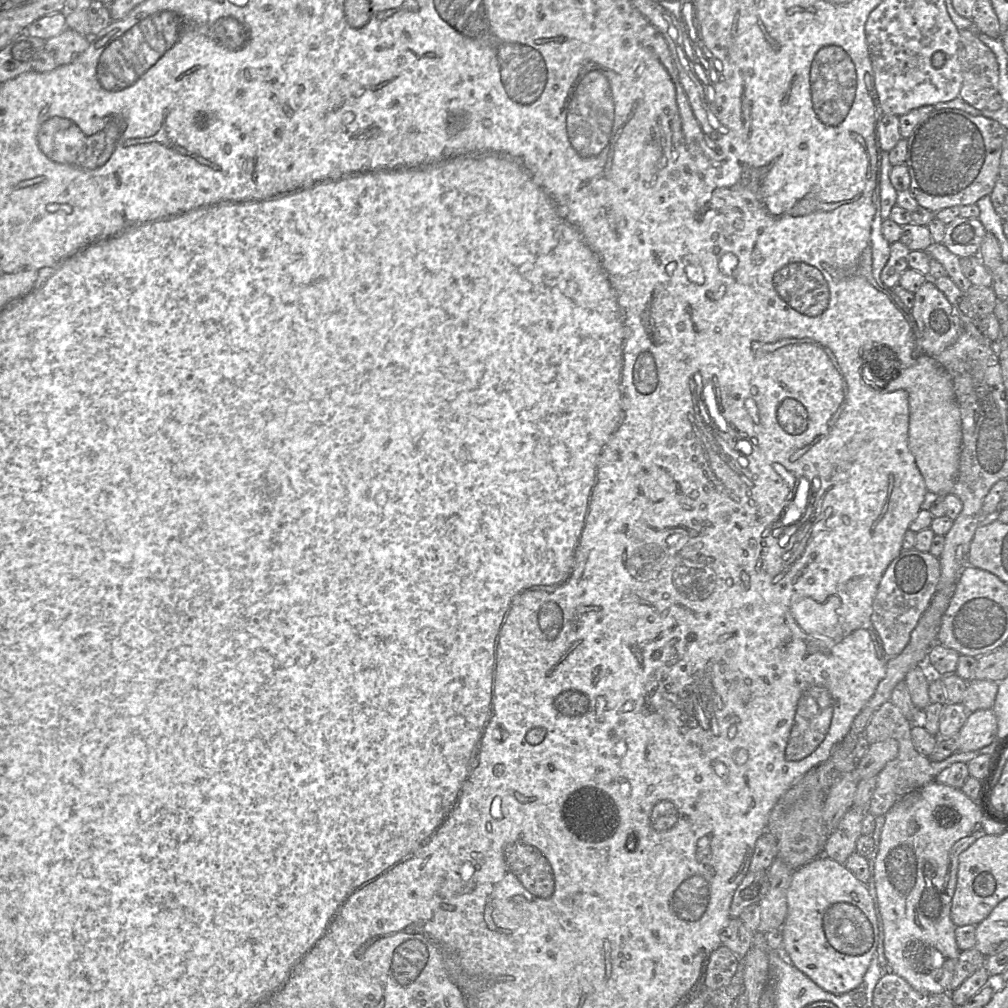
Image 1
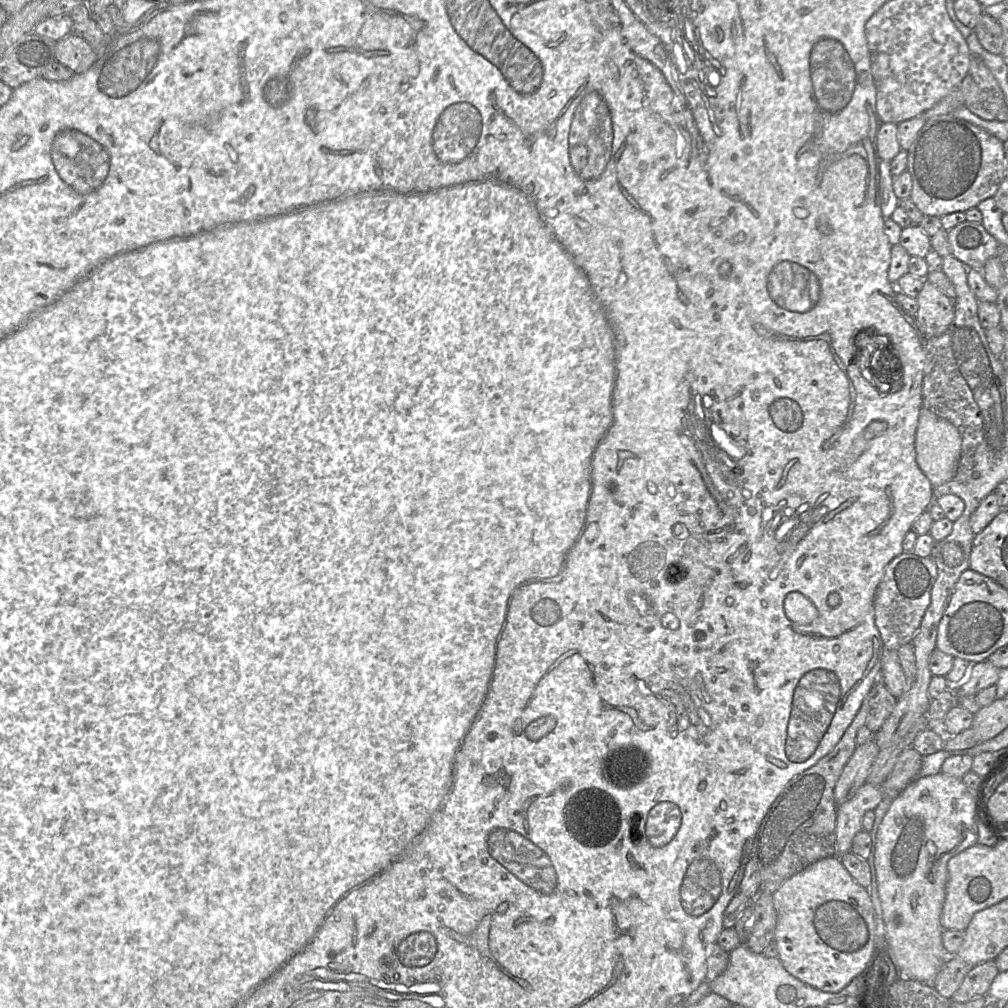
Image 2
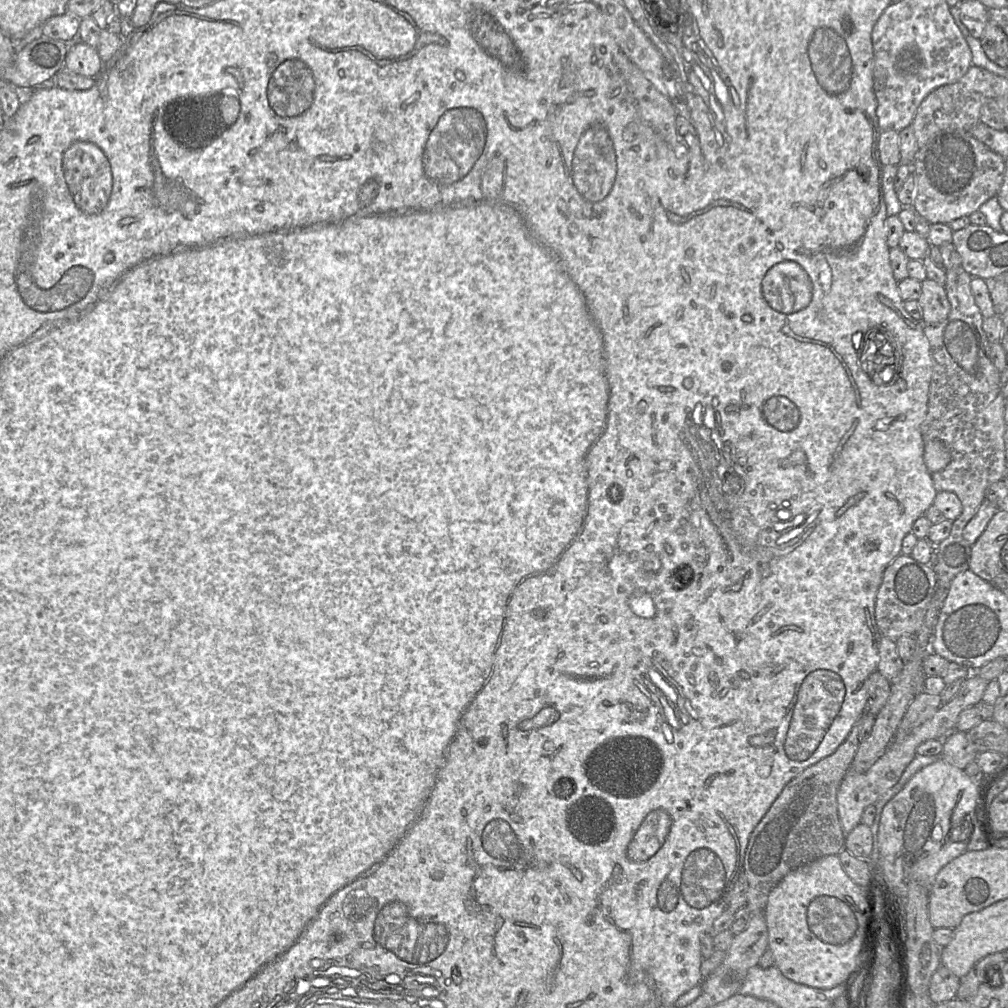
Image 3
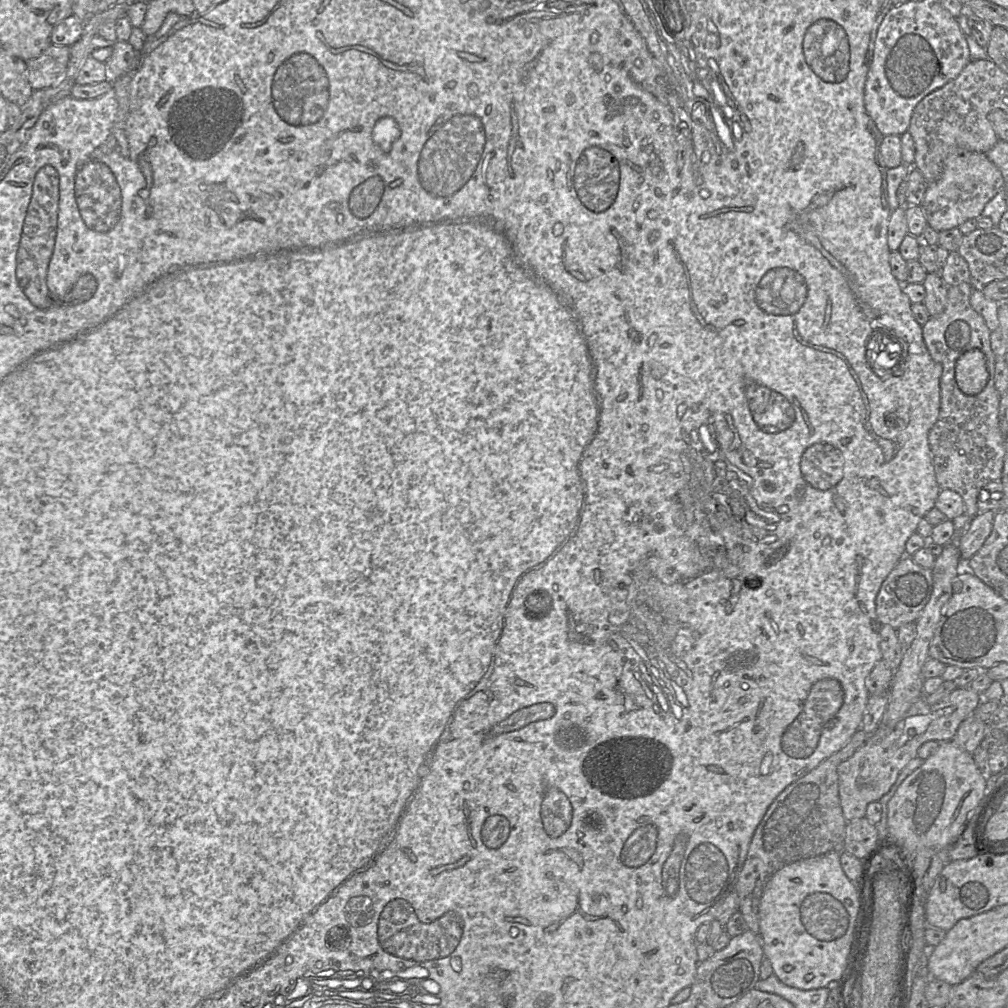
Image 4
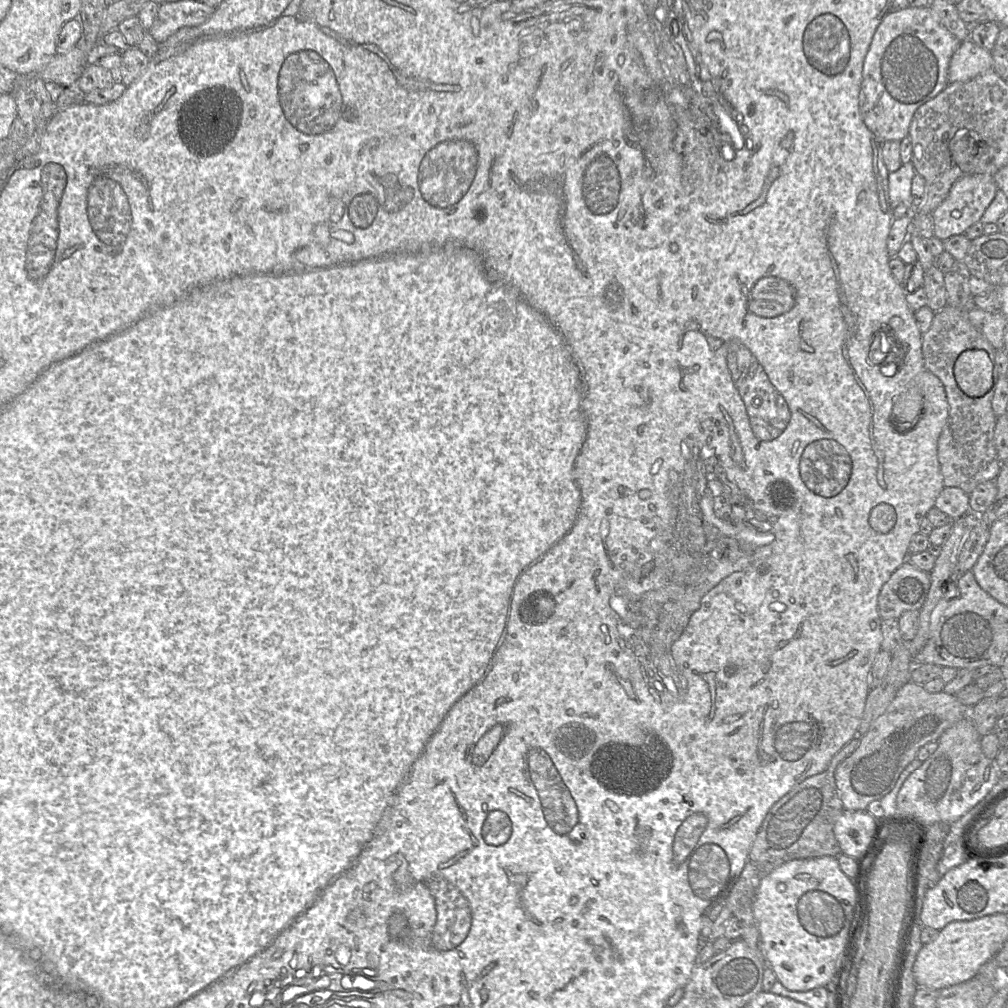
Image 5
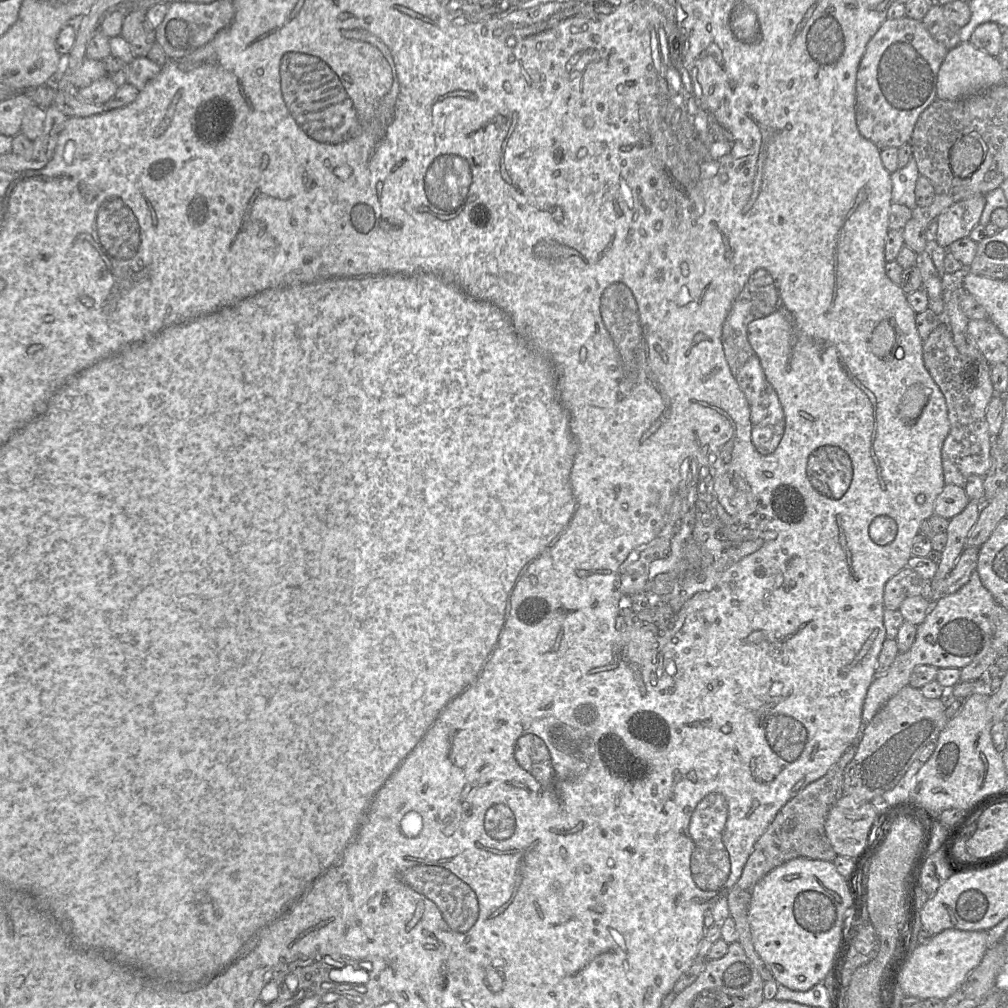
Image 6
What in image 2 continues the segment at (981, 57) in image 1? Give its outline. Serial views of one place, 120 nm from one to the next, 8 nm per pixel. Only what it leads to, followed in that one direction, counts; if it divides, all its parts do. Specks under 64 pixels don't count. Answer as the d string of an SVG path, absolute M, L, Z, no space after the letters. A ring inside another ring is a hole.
M971 55L968 74L960 86L964 104L972 113L985 120L997 120L1005 95L992 72L977 56Z

